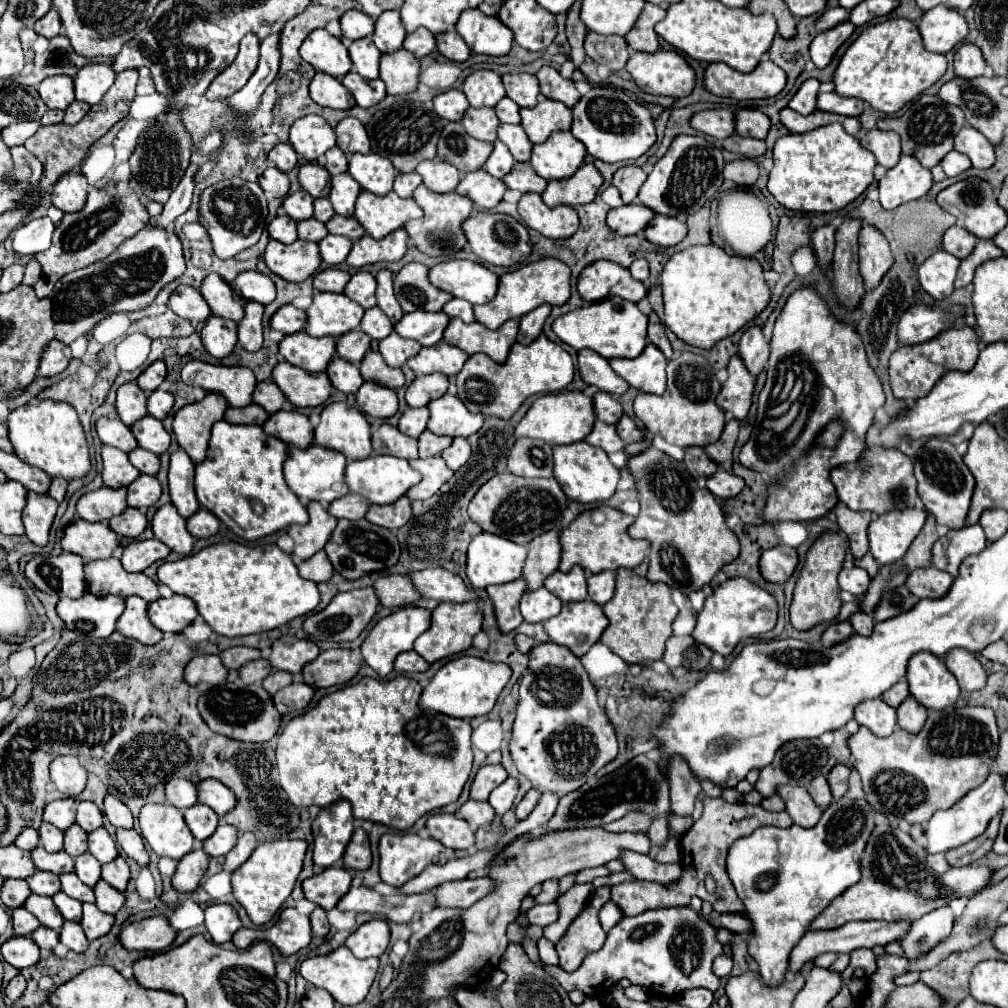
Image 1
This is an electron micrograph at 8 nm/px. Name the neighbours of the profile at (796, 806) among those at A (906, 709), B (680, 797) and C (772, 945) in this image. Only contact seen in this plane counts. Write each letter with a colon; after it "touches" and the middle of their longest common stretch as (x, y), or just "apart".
A: apart
B: apart
C: touches (810, 827)

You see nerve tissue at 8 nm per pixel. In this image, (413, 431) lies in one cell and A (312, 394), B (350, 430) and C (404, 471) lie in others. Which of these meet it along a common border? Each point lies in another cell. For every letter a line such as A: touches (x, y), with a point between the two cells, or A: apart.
A: apart
B: apart
C: apart

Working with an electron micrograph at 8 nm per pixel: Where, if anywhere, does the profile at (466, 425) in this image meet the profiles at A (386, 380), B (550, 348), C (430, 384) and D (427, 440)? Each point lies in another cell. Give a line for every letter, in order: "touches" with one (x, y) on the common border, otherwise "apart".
A: apart
B: touches (468, 408)
C: touches (436, 398)
D: touches (439, 435)

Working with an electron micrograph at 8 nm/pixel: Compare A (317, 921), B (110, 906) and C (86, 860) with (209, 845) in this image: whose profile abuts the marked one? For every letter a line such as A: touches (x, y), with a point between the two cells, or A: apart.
A: apart
B: apart
C: apart

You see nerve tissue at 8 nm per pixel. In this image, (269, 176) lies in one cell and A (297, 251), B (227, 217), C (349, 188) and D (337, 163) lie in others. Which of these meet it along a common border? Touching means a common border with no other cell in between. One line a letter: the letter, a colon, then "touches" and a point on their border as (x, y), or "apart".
A: apart
B: touches (263, 190)
C: apart
D: apart

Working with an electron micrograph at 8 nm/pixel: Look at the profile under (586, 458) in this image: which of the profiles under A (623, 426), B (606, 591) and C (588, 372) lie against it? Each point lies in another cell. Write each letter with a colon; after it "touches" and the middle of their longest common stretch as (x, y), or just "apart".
A: apart
B: apart
C: apart

